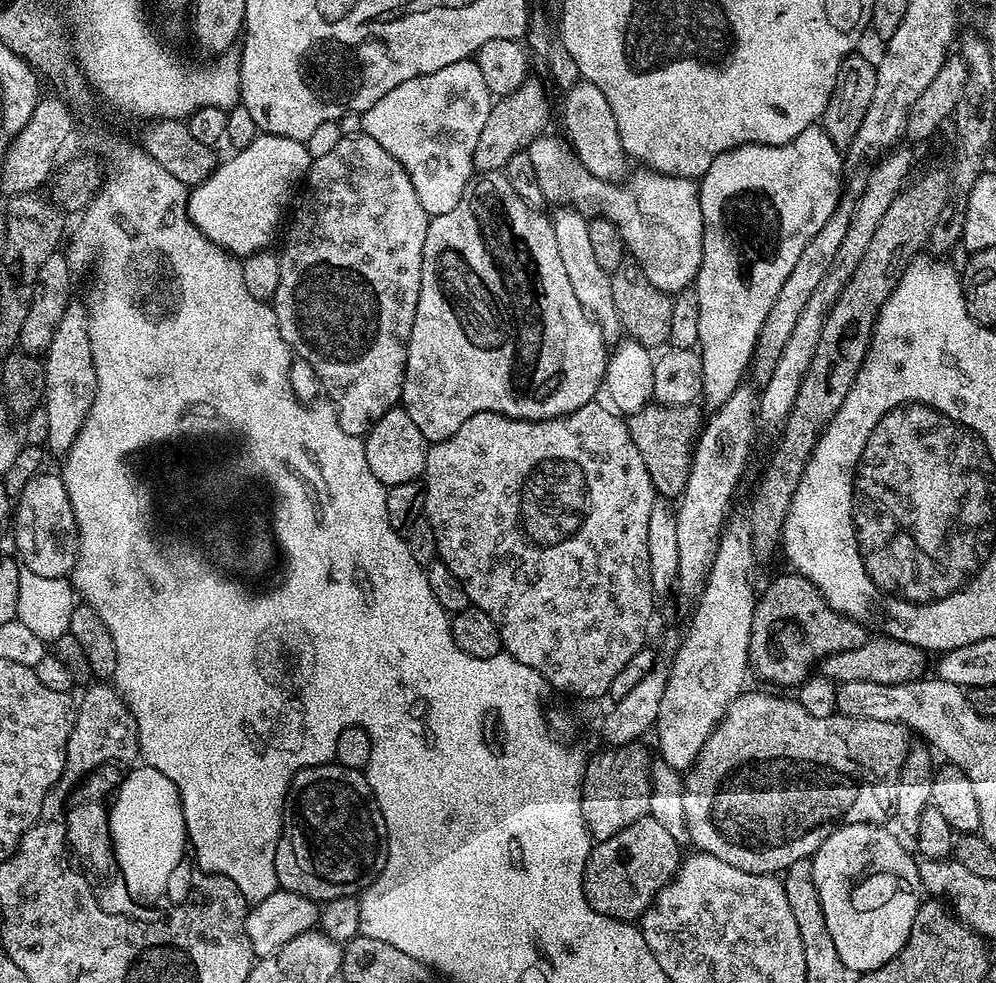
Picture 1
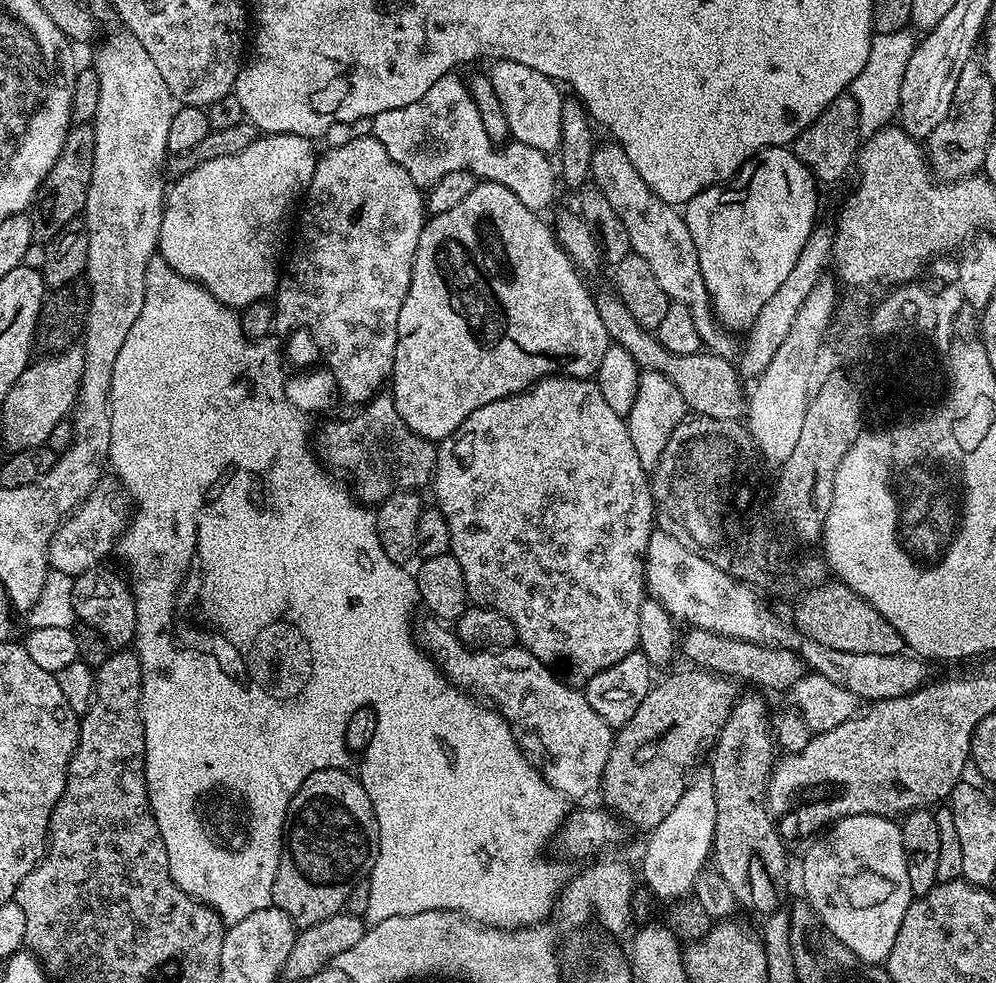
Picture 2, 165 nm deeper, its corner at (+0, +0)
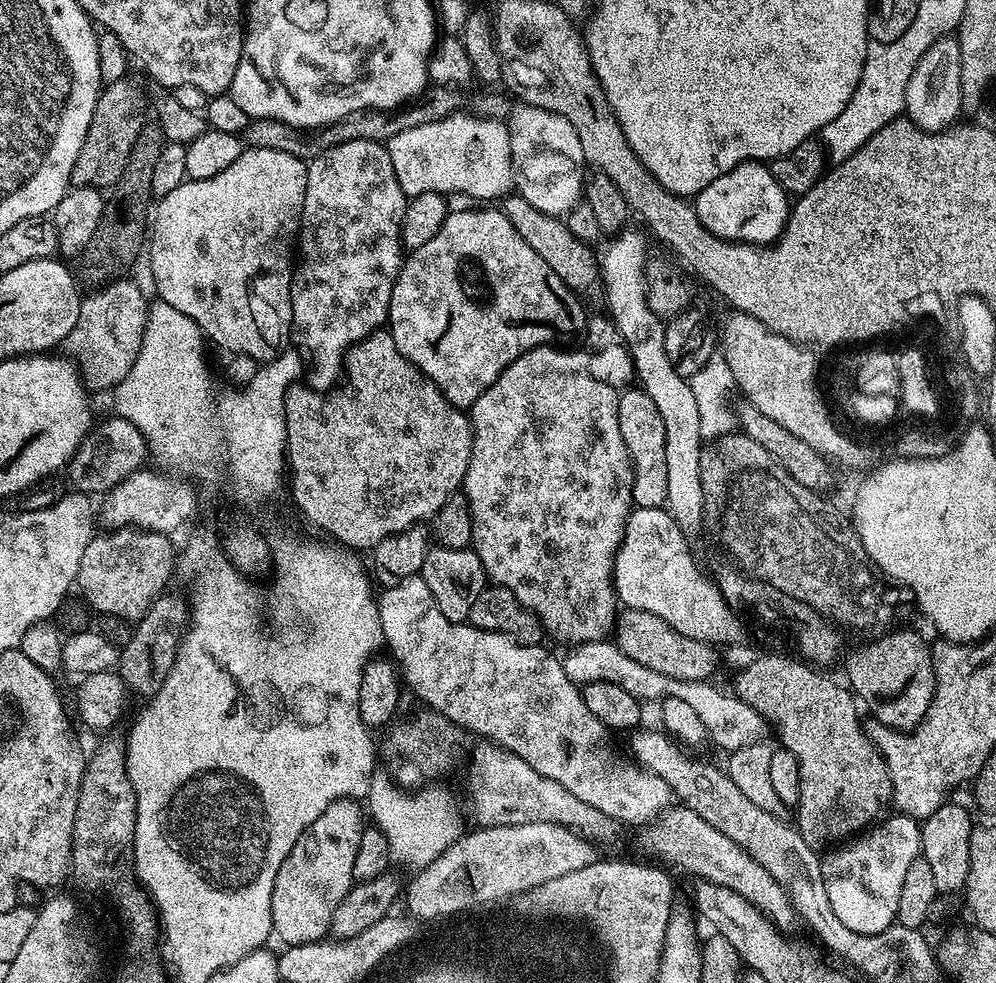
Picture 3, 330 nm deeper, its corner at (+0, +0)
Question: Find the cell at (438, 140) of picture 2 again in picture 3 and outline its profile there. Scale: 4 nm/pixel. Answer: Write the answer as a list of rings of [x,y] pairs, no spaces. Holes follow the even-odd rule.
[[[457,110],[441,120],[426,122],[426,126],[402,130],[402,134],[394,134],[394,138],[387,141],[390,162],[394,162],[394,174],[398,174],[398,186],[402,186],[405,196],[461,192],[464,196],[473,196],[476,202],[496,202],[513,191],[507,123],[465,112]]]

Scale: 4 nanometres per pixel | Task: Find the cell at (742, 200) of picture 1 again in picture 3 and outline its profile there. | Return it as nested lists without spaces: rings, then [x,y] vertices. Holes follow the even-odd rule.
[[[747,160],[714,178],[710,186],[695,196],[694,203],[698,218],[706,230],[723,240],[734,240],[737,244],[775,244],[790,215],[789,194],[779,184],[771,167],[758,160]]]

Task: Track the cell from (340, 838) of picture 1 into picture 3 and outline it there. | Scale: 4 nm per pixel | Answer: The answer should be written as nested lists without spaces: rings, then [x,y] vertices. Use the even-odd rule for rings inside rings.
[[[355,799],[335,800],[330,806],[326,806],[326,810],[322,810],[322,814],[318,814],[318,818],[309,828],[300,835],[300,840],[294,846],[294,850],[290,850],[290,854],[286,858],[286,862],[282,862],[282,866],[278,870],[278,878],[274,878],[274,894],[270,898],[270,914],[272,915],[272,931],[275,939],[281,940],[281,945],[291,946],[293,944],[309,944],[315,940],[325,939],[329,935],[332,919],[334,918],[334,910],[338,910],[338,902],[342,902],[342,898],[346,898],[346,894],[353,886],[352,875],[354,874],[354,858],[358,854],[358,842],[362,842],[362,834],[366,827],[366,812],[363,807],[356,805]]]

